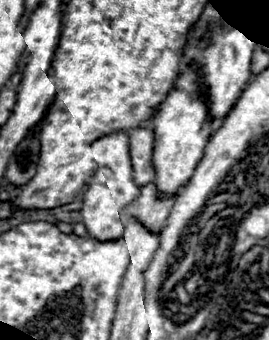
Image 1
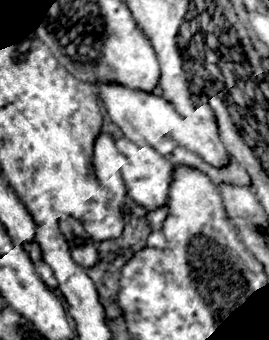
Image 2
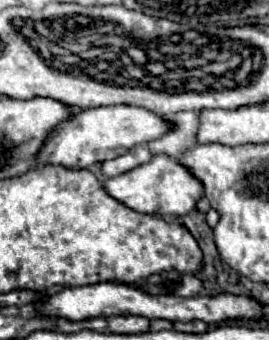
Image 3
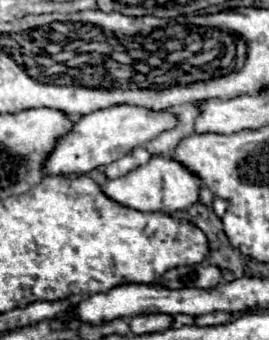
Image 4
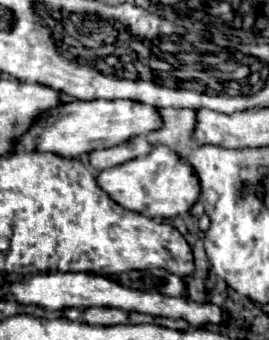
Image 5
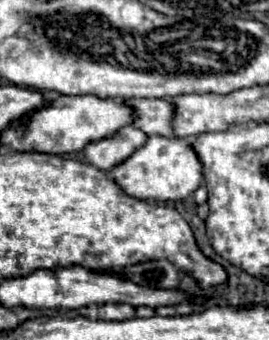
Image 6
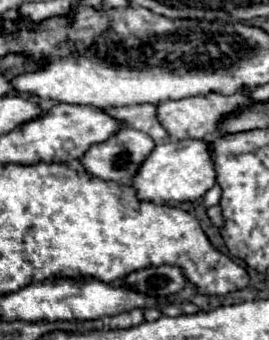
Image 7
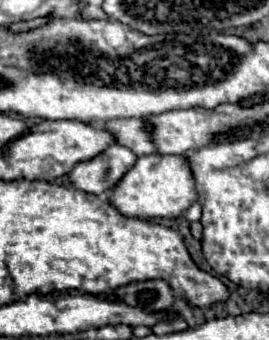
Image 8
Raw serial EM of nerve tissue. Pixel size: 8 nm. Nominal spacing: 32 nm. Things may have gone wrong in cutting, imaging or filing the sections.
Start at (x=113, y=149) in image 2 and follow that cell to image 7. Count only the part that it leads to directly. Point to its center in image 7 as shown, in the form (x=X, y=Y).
(x=181, y=171)

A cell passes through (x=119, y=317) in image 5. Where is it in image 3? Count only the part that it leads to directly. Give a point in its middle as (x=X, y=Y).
(x=130, y=324)

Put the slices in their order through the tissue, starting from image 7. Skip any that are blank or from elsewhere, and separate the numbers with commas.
7, 8, 6, 1, 5, 3, 4, 2

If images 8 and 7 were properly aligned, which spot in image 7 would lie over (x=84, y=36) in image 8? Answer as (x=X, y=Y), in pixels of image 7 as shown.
(x=99, y=22)

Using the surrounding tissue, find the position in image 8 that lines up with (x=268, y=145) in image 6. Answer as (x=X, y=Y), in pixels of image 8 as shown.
(x=256, y=157)

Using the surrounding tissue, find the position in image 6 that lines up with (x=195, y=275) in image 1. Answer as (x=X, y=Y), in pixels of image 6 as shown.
(x=204, y=47)

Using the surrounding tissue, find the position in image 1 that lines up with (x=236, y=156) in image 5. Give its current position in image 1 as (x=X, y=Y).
(x=112, y=283)

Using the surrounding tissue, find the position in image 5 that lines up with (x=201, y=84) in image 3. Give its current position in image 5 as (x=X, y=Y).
(x=203, y=86)

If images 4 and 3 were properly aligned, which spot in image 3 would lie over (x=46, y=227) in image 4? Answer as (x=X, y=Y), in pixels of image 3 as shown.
(x=39, y=215)

